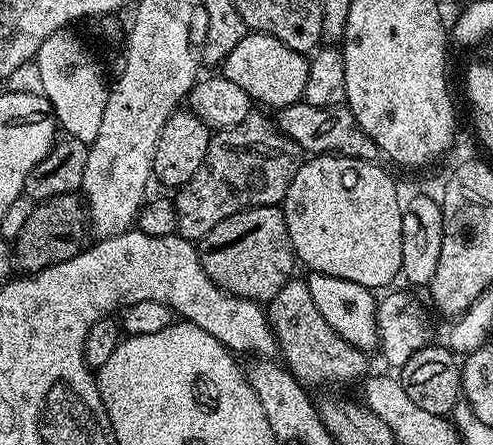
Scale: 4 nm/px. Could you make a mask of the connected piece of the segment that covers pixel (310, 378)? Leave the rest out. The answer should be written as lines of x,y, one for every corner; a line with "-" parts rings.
294,277
288,285
267,304
269,324
273,335
277,338
277,348
284,366
306,388
329,387
333,379
358,379
364,380
370,374
370,356
352,347
319,313
315,305
315,297
311,297
311,289
304,278

